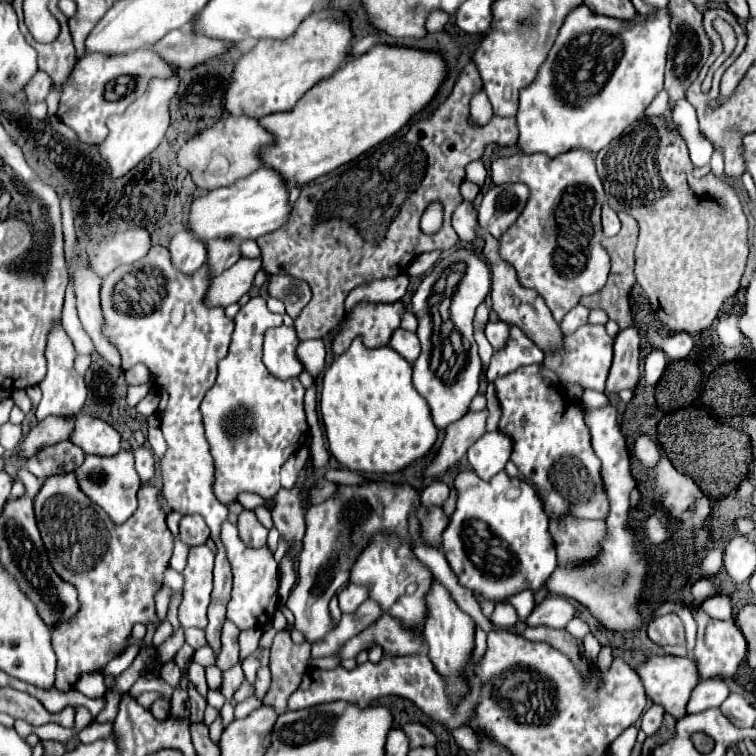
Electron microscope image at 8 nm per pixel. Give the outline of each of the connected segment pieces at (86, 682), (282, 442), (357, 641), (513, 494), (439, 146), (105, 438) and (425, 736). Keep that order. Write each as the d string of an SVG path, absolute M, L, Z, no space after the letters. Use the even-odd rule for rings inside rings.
M86 673L80 677L80 681L74 685L80 693L84 693L90 699L100 699L106 693L106 685L104 685L104 677L102 673Z
M252 297L234 317L236 329L230 351L218 365L218 379L206 393L200 411L214 457L216 483L214 493L224 503L236 503L242 491L274 497L280 489L280 467L308 439L308 423L304 415L306 389L298 379L280 381L268 373L262 363L264 333L282 325L282 315L274 315L266 307L266 299Z
M382 615L374 625L366 627L362 633L352 637L340 651L342 659L354 659L362 649L368 649L372 643L380 643L384 655L416 655L426 645L424 633L416 637L416 633L408 633L400 621L392 621L392 617Z
M460 471L456 481L456 511L450 517L450 525L442 537L444 555L456 573L460 585L478 591L490 599L506 599L522 589L538 591L550 573L556 569L556 549L552 535L548 533L548 517L544 513L544 505L536 497L536 489L526 481L508 477L506 471L496 473L490 481L482 481L474 471Z
M474 63L466 65L454 91L450 97L428 117L414 121L404 137L394 137L372 149L368 155L350 163L344 171L334 173L320 183L304 185L298 201L294 203L290 221L278 231L264 235L258 239L262 249L262 269L270 275L290 275L302 279L312 289L310 303L302 309L300 317L294 321L294 329L300 339L326 337L342 319L344 319L344 299L348 293L368 281L398 277L408 269L408 265L426 251L452 251L458 243L454 229L450 227L450 217L460 205L460 185L466 177L466 165L470 161L482 159L484 151L492 143L500 143L500 139L508 139L508 145L516 145L518 129L514 117L496 117L484 125L474 127L468 123L470 117L470 99L482 89L480 73ZM430 203L442 203L444 207L444 227L436 235L426 235L420 229L420 217Z
M80 415L72 433L72 443L90 455L116 455L120 451L120 433L106 421Z
M408 723L408 725L404 725L402 729L404 729L406 735L410 737L410 745L412 745L412 747L424 747L424 745L436 747L436 743L438 743L436 735L434 735L428 727L424 727L422 723Z

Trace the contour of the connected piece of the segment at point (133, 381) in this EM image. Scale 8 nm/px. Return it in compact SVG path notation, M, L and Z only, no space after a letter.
M134 365L132 369L126 371L126 381L128 381L128 385L142 385L142 383L148 383L148 381L150 381L148 367L146 367L146 365Z

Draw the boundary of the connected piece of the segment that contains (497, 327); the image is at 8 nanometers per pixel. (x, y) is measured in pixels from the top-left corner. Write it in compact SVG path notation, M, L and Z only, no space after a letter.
M504 321L486 325L486 337L494 349L504 349L504 345L508 343L508 337L510 337L510 327L512 325L508 325Z

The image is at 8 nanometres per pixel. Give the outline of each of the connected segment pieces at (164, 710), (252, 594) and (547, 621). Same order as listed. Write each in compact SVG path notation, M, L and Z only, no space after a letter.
M158 699L158 701L154 701L154 705L150 707L150 711L154 713L154 717L156 719L168 719L168 711L170 711L170 703L168 703L168 699Z
M230 521L222 525L222 541L226 545L228 561L232 565L232 575L234 575L232 599L228 603L226 619L230 619L238 629L262 627L272 619L278 603L278 573L276 573L274 551L268 545L260 549L248 549L248 545L244 545L240 541L240 535L236 533L236 525L232 525Z
M546 597L542 599L530 617L526 617L528 627L552 627L566 629L566 625L576 617L576 607L564 597Z

